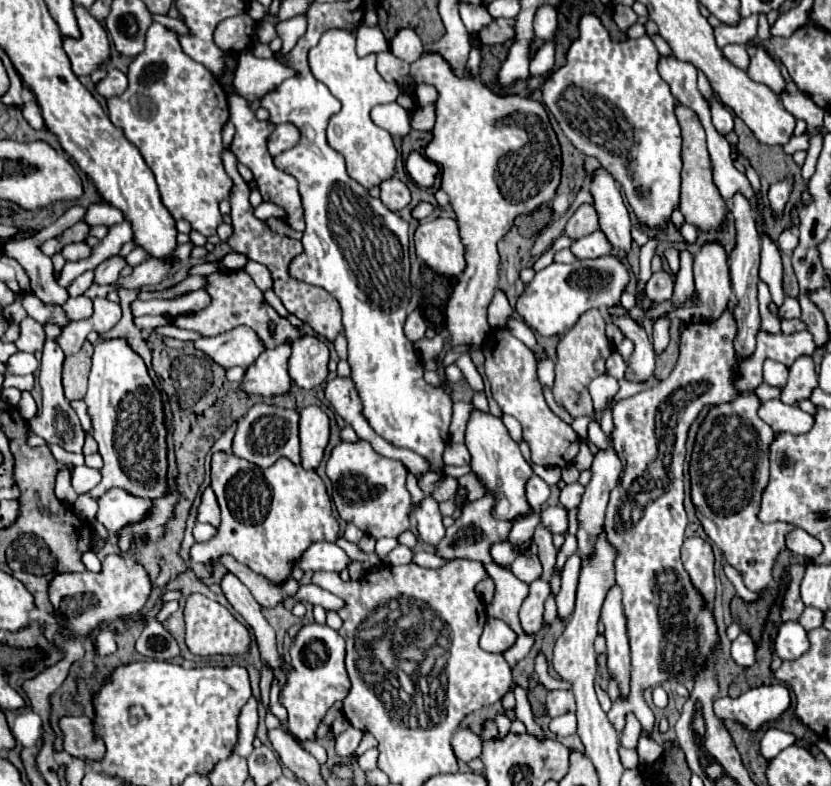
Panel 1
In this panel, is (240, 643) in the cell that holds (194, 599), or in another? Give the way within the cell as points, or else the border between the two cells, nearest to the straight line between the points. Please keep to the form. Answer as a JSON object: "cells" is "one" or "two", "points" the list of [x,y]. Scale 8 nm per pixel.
{"cells":"one","points":[[234,648]]}

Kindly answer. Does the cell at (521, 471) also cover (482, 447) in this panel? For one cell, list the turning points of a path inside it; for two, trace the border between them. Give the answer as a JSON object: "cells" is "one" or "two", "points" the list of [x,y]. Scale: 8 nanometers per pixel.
{"cells":"one","points":[[505,454]]}

